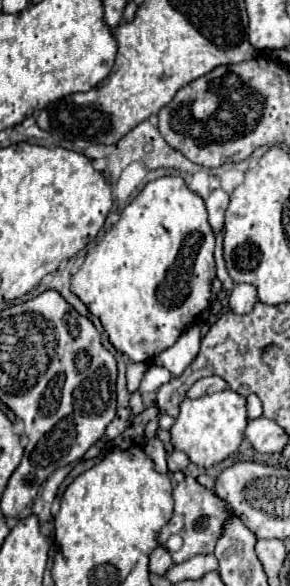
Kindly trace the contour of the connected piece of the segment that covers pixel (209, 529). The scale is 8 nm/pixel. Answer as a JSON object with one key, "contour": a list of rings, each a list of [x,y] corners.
{"contour":[[[185,477],[181,483],[177,483],[177,487],[173,489],[173,499],[175,499],[173,517],[159,533],[161,545],[165,545],[171,535],[183,537],[183,547],[179,551],[171,553],[173,563],[183,563],[195,555],[213,553],[217,539],[221,537],[221,527],[225,527],[225,519],[229,519],[229,515],[235,515],[233,509],[229,507],[229,503],[225,503],[225,499],[217,497],[211,489],[205,489],[203,485],[199,485],[193,477]]]}

